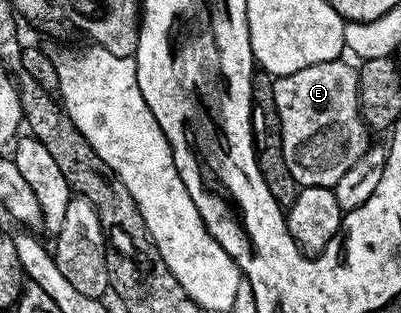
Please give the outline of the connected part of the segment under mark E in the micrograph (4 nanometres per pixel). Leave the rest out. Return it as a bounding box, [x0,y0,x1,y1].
[273,58,371,188]

